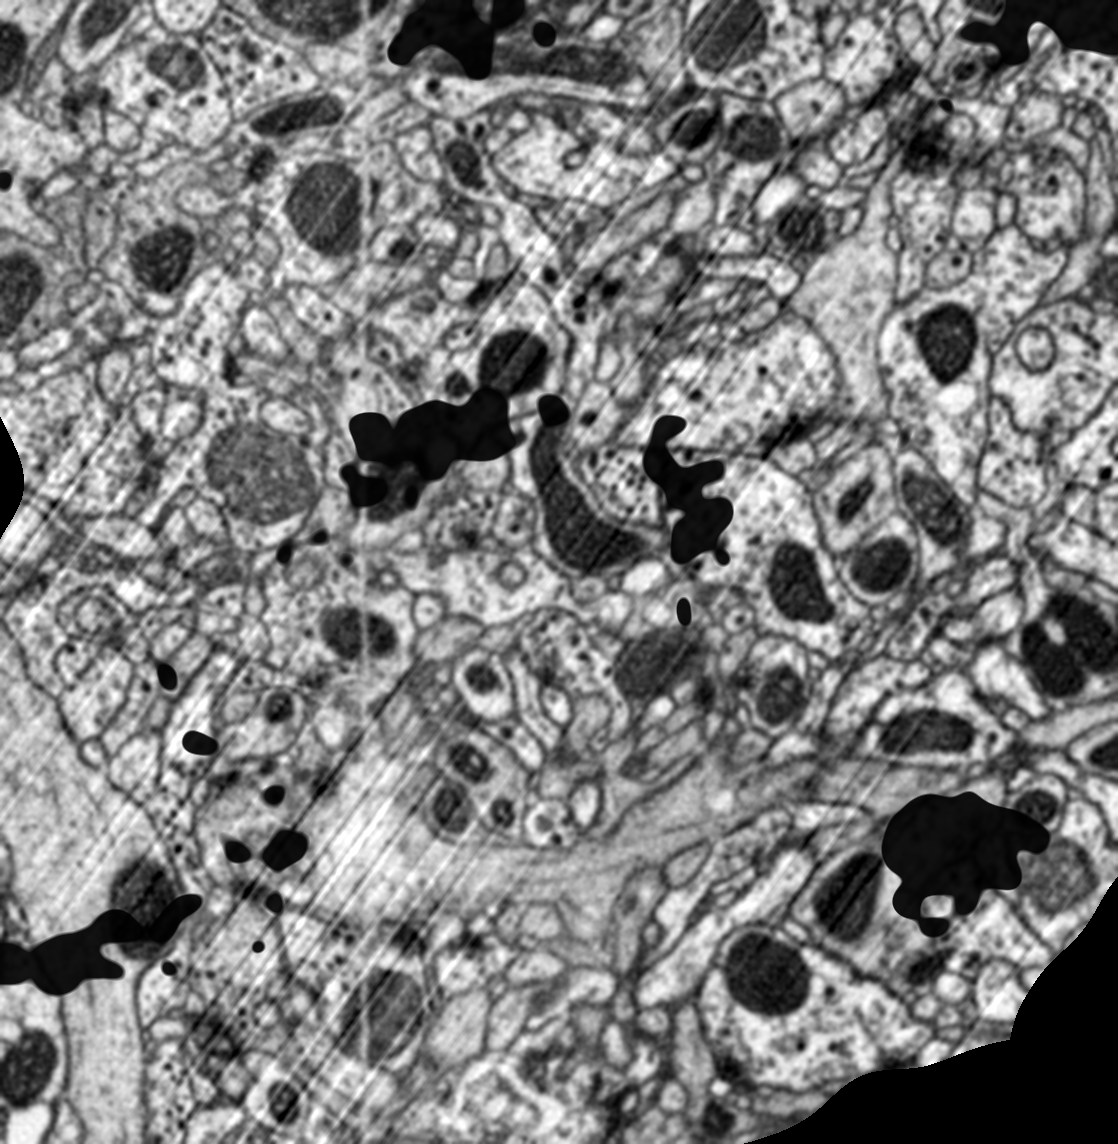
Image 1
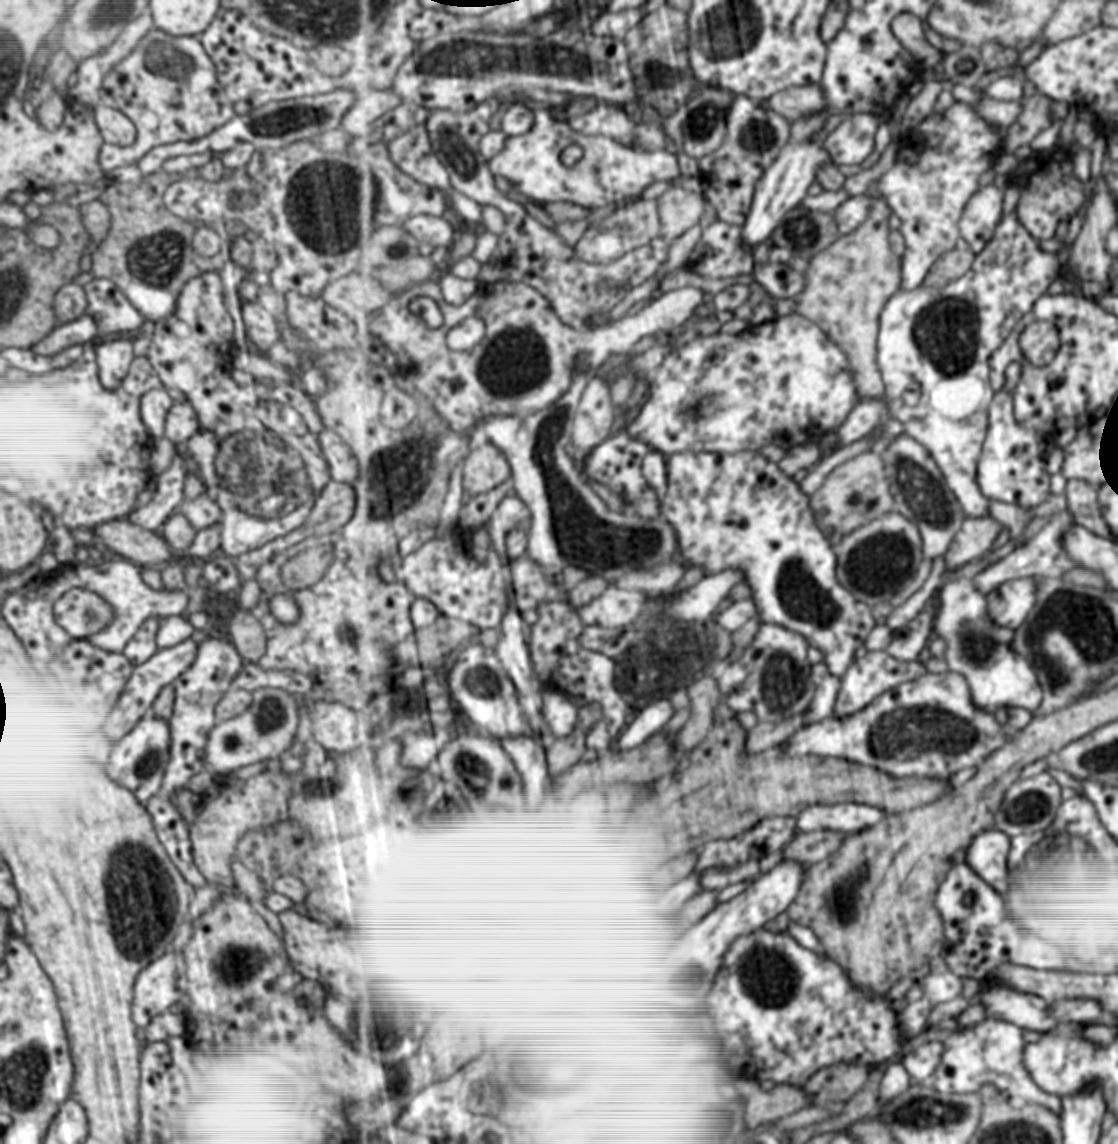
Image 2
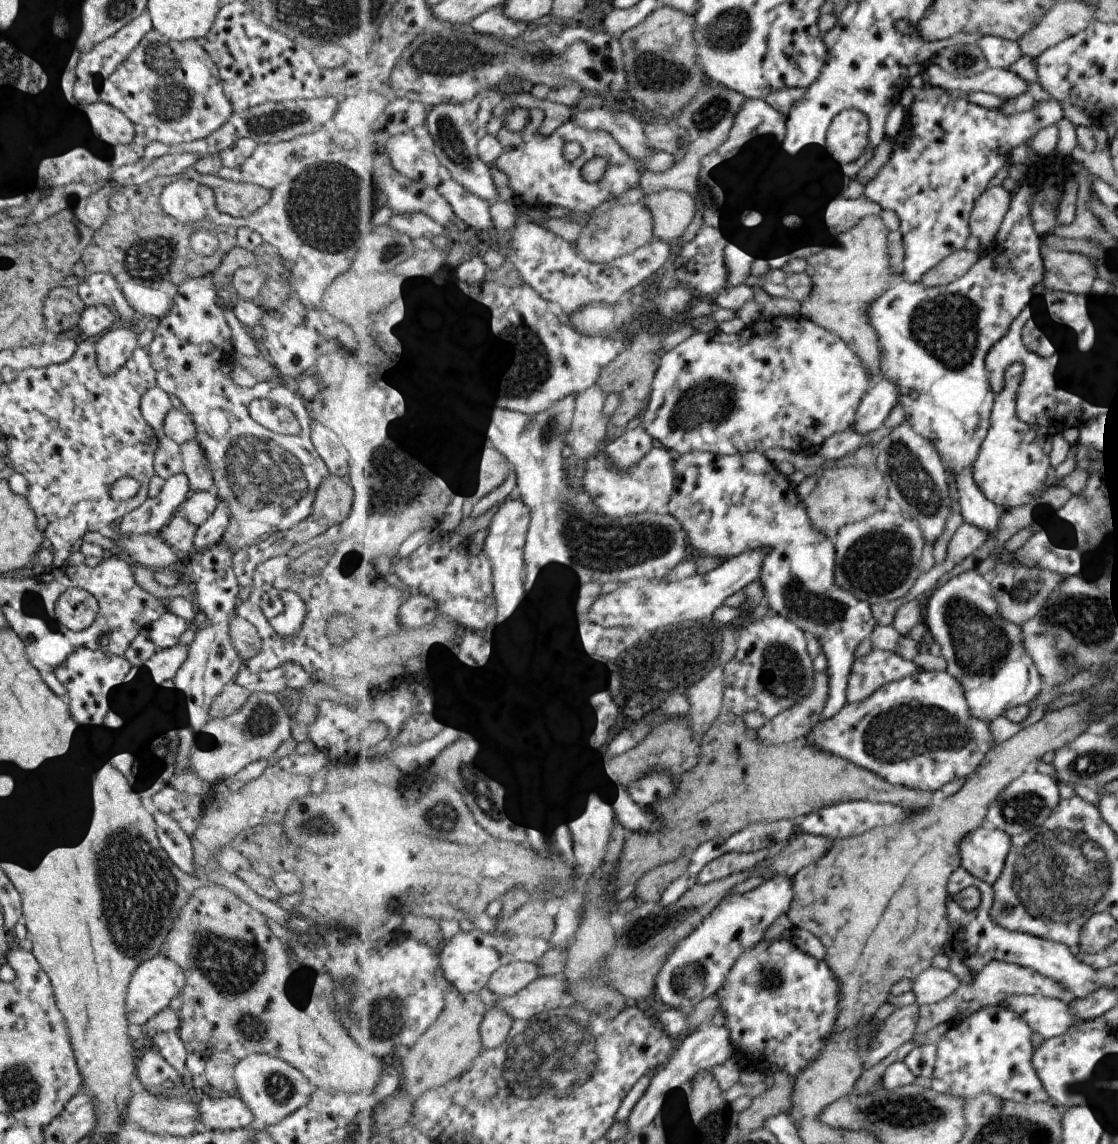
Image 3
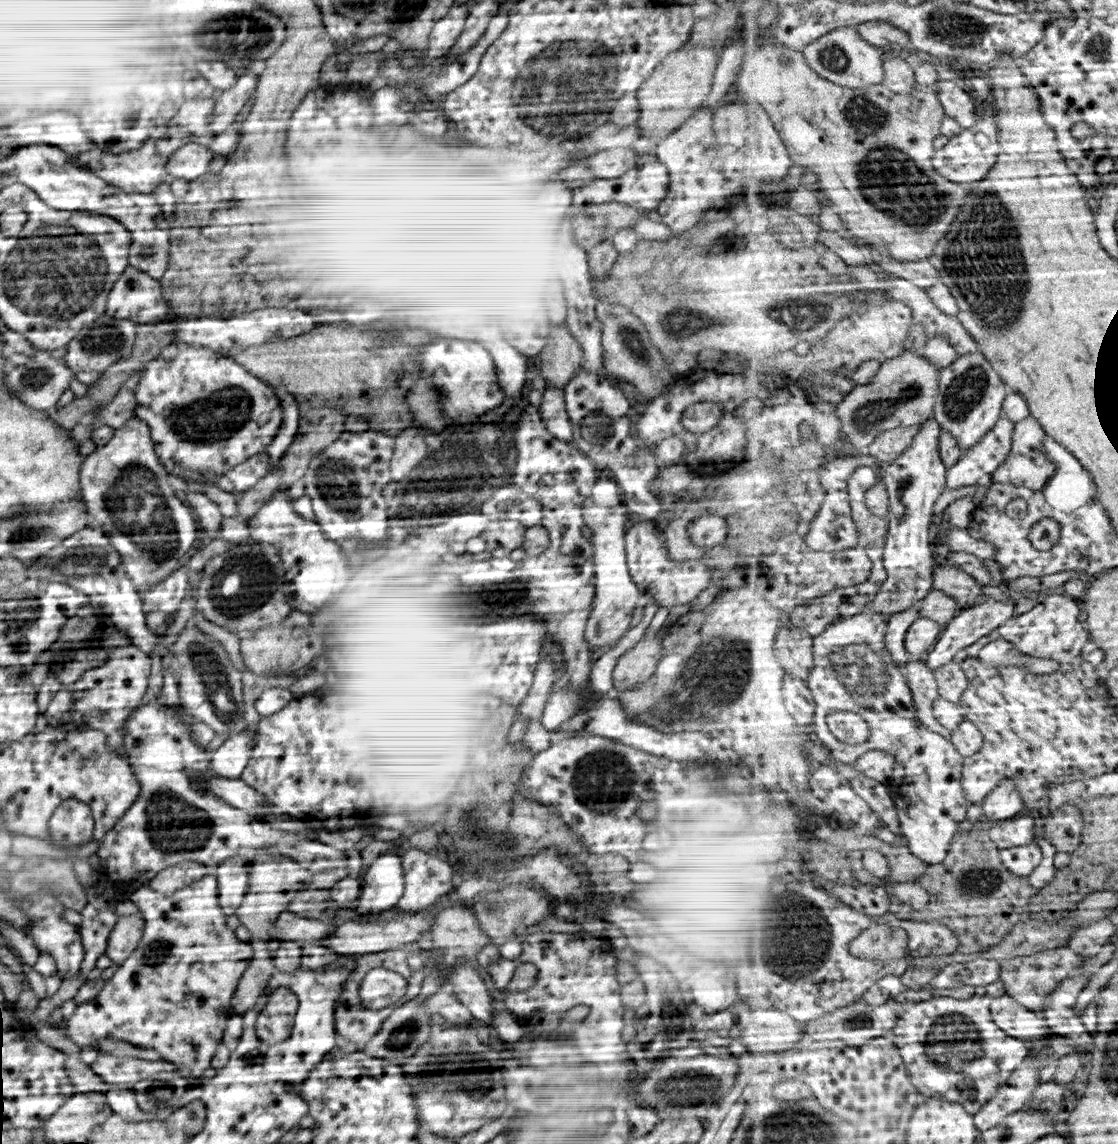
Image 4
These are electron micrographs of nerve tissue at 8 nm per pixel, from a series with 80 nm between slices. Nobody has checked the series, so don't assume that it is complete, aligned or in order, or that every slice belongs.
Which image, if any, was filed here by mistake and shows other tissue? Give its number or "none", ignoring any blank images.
none

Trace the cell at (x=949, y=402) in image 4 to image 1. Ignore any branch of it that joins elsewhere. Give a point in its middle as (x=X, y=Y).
(x=135, y=770)

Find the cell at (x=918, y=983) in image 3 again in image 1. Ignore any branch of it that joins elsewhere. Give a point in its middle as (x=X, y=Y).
(x=951, y=988)

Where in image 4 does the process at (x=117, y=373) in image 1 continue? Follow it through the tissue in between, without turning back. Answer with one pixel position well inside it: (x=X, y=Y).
(x=1003, y=802)

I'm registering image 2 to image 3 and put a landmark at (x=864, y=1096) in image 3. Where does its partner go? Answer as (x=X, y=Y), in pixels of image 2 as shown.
(x=864, y=1096)

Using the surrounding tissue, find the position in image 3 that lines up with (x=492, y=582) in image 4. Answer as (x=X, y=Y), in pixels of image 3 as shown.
(x=626, y=562)

